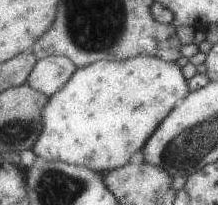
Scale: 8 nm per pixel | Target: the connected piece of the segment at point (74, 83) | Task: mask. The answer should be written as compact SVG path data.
M137 56L123 61L93 62L77 68L71 79L49 97L42 109L42 130L32 150L47 161L59 160L104 174L129 163L131 155L143 149L149 136L170 111L190 92L188 80L177 63L161 58Z

